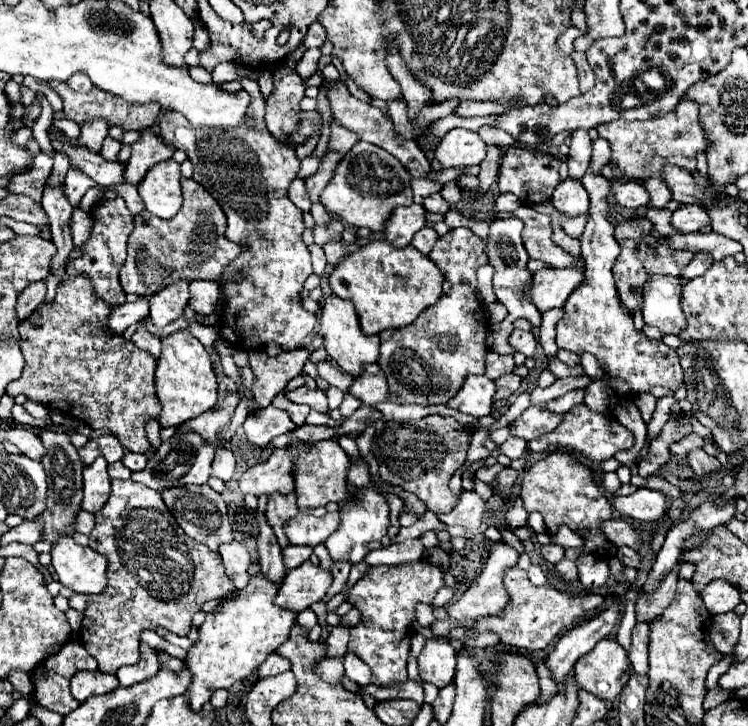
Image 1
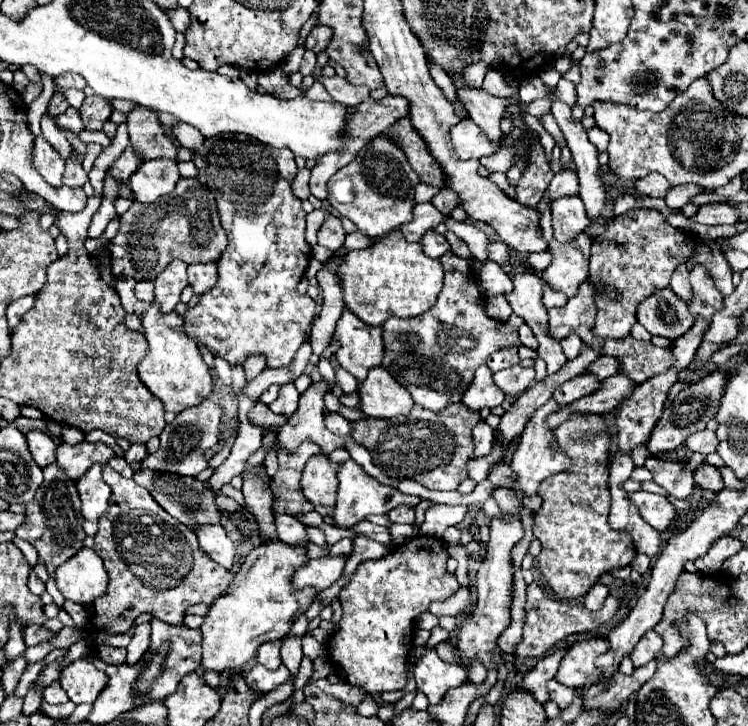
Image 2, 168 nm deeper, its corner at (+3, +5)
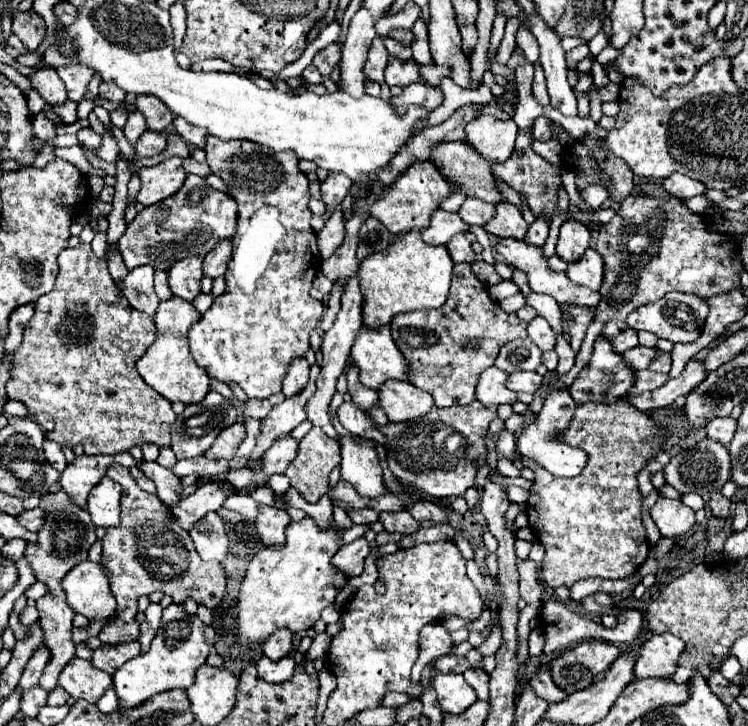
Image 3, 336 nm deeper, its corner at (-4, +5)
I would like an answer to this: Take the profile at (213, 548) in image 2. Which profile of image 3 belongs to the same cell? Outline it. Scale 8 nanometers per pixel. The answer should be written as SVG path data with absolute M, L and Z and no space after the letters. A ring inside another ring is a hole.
M207 513L207 517L199 519L189 531L203 561L225 561L229 553L229 537L225 531L225 523L217 513Z

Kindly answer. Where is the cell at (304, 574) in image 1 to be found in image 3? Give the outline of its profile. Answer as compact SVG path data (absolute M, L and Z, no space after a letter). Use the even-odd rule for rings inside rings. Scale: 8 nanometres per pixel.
M355 539L353 543L341 547L335 557L333 557L333 565L347 575L347 579L351 577L357 577L363 573L363 561L365 557L369 555L371 551L371 545L367 539Z

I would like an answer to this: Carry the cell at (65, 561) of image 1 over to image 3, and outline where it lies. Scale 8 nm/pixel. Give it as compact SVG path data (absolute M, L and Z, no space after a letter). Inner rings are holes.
M81 561L63 579L69 605L87 619L109 619L115 613L115 597L109 589L105 567L95 561Z

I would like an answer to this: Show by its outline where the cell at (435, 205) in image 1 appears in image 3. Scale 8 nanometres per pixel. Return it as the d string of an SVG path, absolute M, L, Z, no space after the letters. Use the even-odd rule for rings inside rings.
M467 197L457 213L459 213L459 217L463 217L463 221L467 225L485 225L495 215L495 207L487 205L485 201Z

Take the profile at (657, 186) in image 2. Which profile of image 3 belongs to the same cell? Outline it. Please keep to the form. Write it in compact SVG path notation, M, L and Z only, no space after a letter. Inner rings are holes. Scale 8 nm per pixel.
M673 173L673 175L665 177L663 183L661 183L661 187L663 187L669 195L673 195L673 197L677 197L677 199L695 197L695 195L705 193L705 189L707 189L703 183L687 177L687 175L681 175L681 173Z

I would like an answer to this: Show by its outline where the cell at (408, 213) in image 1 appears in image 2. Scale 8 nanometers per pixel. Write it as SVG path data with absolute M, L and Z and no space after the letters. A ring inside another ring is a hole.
M420 203L414 207L414 219L408 225L402 225L400 231L406 241L420 241L426 231L436 229L440 223L446 221L446 215L440 213L432 203Z

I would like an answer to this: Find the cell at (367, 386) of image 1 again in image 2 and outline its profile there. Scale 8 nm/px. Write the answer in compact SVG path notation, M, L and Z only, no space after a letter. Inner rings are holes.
M382 367L370 369L366 381L360 383L360 403L362 411L368 417L398 417L410 413L414 401L410 393L384 371Z

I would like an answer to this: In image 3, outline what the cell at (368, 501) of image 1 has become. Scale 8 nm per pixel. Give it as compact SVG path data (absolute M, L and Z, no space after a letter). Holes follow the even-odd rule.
M341 437L341 477L349 481L361 497L381 497L387 493L375 441L351 441Z

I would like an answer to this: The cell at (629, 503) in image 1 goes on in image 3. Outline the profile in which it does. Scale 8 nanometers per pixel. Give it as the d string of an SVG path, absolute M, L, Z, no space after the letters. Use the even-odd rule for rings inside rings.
M659 497L651 507L651 517L663 537L679 537L695 525L695 511L683 505L679 499Z

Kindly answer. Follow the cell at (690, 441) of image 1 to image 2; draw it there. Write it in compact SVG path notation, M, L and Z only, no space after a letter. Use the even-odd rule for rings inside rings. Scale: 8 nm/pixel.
M704 429L704 431L694 433L692 437L688 437L686 447L688 447L690 451L700 451L700 453L708 455L708 453L714 453L714 451L716 451L716 447L718 447L718 437L716 437L714 431Z

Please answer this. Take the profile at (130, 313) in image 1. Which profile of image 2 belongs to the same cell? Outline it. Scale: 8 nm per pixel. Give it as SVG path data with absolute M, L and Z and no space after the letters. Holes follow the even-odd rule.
M138 281L136 283L136 297L140 301L152 303L154 301L154 281Z

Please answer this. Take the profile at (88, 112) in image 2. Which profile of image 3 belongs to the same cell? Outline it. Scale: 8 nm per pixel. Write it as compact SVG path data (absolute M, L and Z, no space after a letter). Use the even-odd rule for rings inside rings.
M101 83L101 85L99 85L99 97L109 99L109 101L113 101L113 103L123 103L125 93L123 93L117 85L113 85L113 83Z

